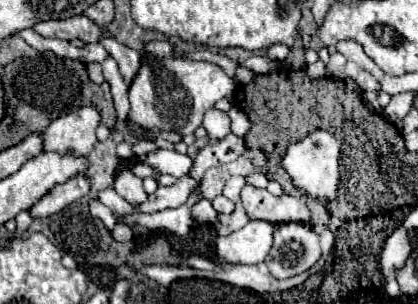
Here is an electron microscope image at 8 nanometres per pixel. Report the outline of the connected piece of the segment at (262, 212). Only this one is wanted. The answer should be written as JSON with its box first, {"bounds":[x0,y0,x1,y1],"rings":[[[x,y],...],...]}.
{"bounds":[242,184,310,224],"rings":[[[250,184],[242,190],[242,204],[250,220],[266,220],[272,224],[310,222],[310,210],[304,200],[294,196],[272,196],[268,190]]]}

